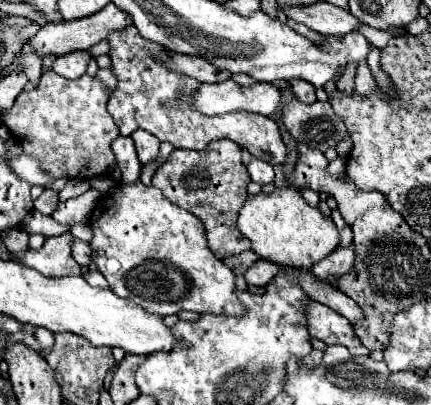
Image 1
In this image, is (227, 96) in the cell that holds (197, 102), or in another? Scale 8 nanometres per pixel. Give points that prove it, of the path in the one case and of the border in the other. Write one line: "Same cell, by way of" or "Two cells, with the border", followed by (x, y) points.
Same cell, by way of (214, 101)

